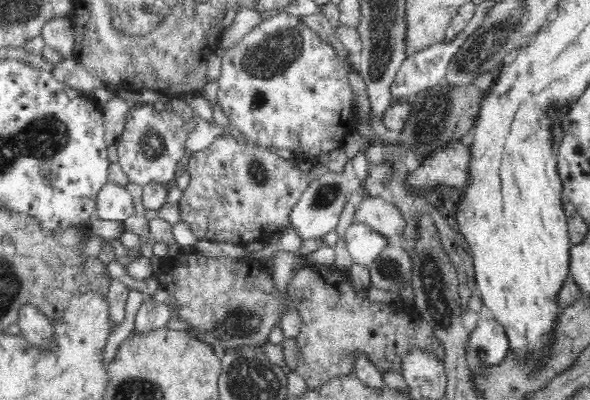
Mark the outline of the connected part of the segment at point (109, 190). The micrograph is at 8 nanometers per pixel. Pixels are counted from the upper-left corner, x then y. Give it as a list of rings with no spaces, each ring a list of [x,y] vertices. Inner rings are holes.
[[[108,181],[96,196],[94,212],[102,220],[124,221],[136,214],[136,204],[126,187]]]

